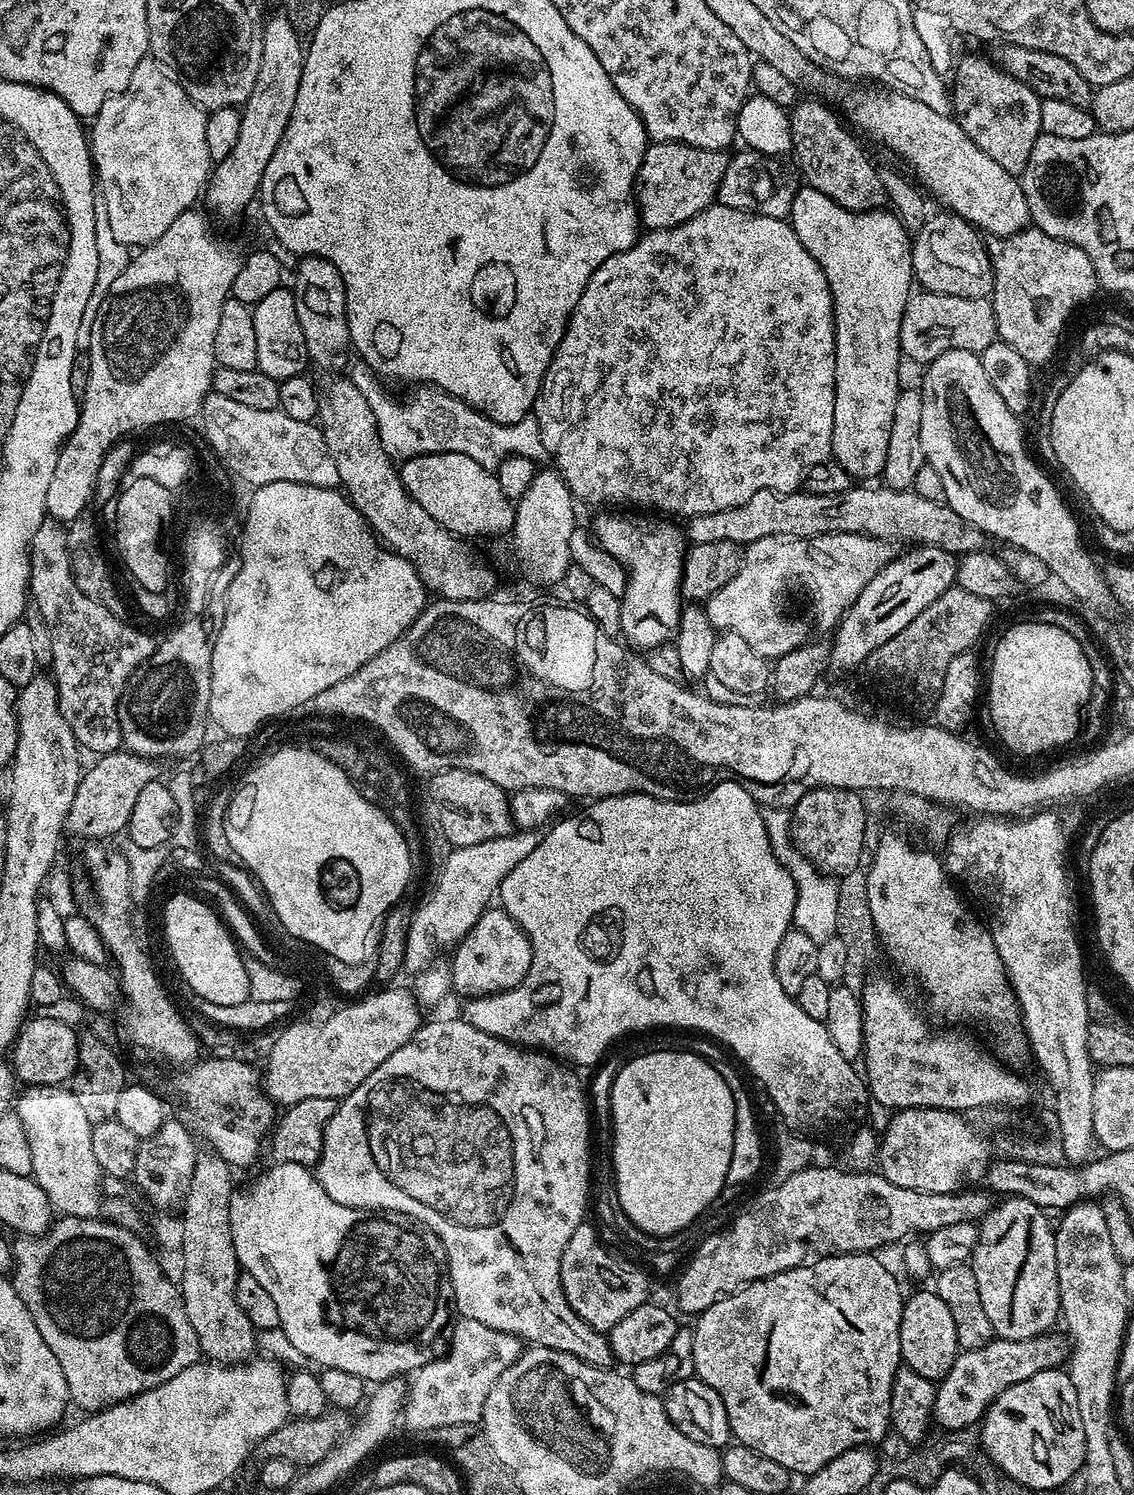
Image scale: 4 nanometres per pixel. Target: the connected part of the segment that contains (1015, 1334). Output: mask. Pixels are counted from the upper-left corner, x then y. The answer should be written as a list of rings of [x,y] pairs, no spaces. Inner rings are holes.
[[[1021,1196],[1001,1199],[978,1224],[976,1249],[970,1261],[974,1278],[978,1282],[978,1295],[982,1298],[982,1307],[990,1317],[993,1333],[1002,1340],[1025,1340],[1042,1336],[1053,1331],[1060,1316],[1060,1283],[1056,1273],[1056,1233],[1053,1225],[1048,1225],[1049,1213],[1026,1202]]]

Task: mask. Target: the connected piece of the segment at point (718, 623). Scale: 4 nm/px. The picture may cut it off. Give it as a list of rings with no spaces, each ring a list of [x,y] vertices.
[[[831,532],[821,536],[763,536],[758,538],[758,542],[749,544],[743,549],[738,574],[734,574],[734,578],[730,578],[730,582],[726,582],[726,586],[722,586],[722,590],[718,590],[706,602],[709,620],[716,630],[727,630],[738,634],[738,638],[743,638],[746,641],[746,646],[750,646],[750,650],[754,650],[759,656],[775,658],[782,654],[790,654],[790,650],[794,650],[803,644],[809,644],[811,640],[823,637],[835,629],[844,613],[852,607],[858,598],[858,594],[862,594],[866,582],[870,582],[870,578],[874,578],[874,574],[878,574],[878,570],[882,570],[891,562],[894,555],[892,548],[893,545],[887,540],[879,540],[876,536],[863,536],[857,532]]]

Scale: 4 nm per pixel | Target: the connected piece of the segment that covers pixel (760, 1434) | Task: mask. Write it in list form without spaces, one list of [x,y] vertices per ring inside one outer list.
[[[841,1252],[841,1253],[840,1253],[840,1255],[838,1255],[838,1256],[822,1256],[822,1257],[820,1257],[820,1259],[819,1259],[819,1260],[814,1260],[814,1261],[811,1261],[811,1262],[809,1262],[809,1263],[806,1263],[806,1264],[803,1264],[803,1265],[802,1265],[802,1266],[798,1266],[798,1267],[797,1267],[797,1268],[791,1268],[791,1269],[790,1269],[790,1270],[786,1270],[786,1271],[785,1271],[785,1272],[779,1272],[779,1273],[778,1273],[778,1274],[774,1274],[774,1275],[773,1275],[773,1276],[768,1276],[768,1277],[766,1277],[766,1279],[765,1279],[765,1280],[756,1280],[756,1281],[754,1281],[754,1283],[753,1283],[753,1284],[746,1284],[746,1285],[744,1285],[744,1287],[742,1287],[742,1288],[739,1288],[739,1290],[738,1290],[738,1291],[737,1291],[737,1292],[731,1292],[731,1293],[730,1293],[730,1294],[729,1294],[729,1296],[723,1296],[723,1297],[722,1297],[722,1299],[720,1299],[720,1300],[719,1300],[719,1301],[718,1301],[718,1302],[714,1302],[714,1306],[710,1306],[710,1307],[709,1307],[709,1308],[707,1308],[707,1310],[706,1310],[706,1311],[705,1311],[705,1312],[702,1312],[702,1313],[699,1313],[699,1315],[697,1315],[697,1316],[696,1316],[696,1317],[695,1317],[695,1320],[696,1320],[696,1324],[695,1324],[695,1323],[694,1323],[694,1327],[693,1327],[693,1328],[692,1328],[692,1337],[693,1337],[693,1338],[694,1338],[694,1366],[695,1366],[695,1367],[696,1367],[696,1370],[695,1370],[695,1373],[694,1373],[694,1376],[695,1376],[695,1379],[698,1379],[698,1380],[700,1380],[700,1381],[702,1381],[702,1383],[703,1383],[703,1384],[705,1384],[705,1385],[706,1385],[706,1386],[710,1386],[710,1390],[714,1390],[714,1391],[715,1391],[715,1392],[716,1392],[716,1393],[717,1393],[717,1394],[718,1394],[718,1398],[722,1398],[722,1406],[726,1406],[726,1414],[727,1414],[727,1415],[728,1415],[728,1417],[729,1417],[729,1418],[730,1418],[730,1426],[731,1426],[731,1427],[732,1427],[732,1434],[733,1434],[733,1437],[735,1437],[735,1439],[736,1439],[736,1440],[737,1440],[737,1441],[739,1441],[739,1443],[742,1443],[742,1444],[745,1444],[745,1445],[746,1445],[746,1446],[750,1446],[750,1450],[758,1450],[758,1454],[766,1454],[766,1458],[771,1458],[771,1460],[772,1460],[772,1461],[774,1461],[774,1462],[778,1462],[778,1466],[782,1466],[782,1467],[783,1467],[783,1468],[784,1468],[784,1469],[786,1469],[786,1470],[787,1470],[787,1471],[788,1471],[788,1472],[789,1472],[789,1473],[790,1473],[790,1474],[796,1474],[796,1472],[801,1472],[801,1474],[802,1474],[802,1475],[801,1475],[801,1477],[804,1477],[804,1478],[807,1478],[807,1477],[809,1477],[809,1476],[811,1476],[811,1475],[812,1475],[812,1473],[813,1473],[813,1472],[817,1472],[817,1471],[818,1471],[818,1470],[822,1470],[822,1466],[826,1466],[826,1462],[831,1462],[831,1460],[832,1460],[832,1459],[833,1459],[833,1458],[838,1458],[838,1454],[846,1454],[846,1450],[850,1450],[850,1449],[851,1449],[851,1448],[863,1448],[863,1447],[865,1447],[865,1446],[876,1446],[876,1443],[878,1443],[878,1442],[879,1442],[879,1440],[880,1440],[880,1439],[882,1439],[882,1438],[883,1438],[883,1436],[884,1436],[884,1435],[886,1435],[886,1434],[887,1434],[887,1435],[889,1435],[889,1432],[890,1432],[890,1425],[891,1425],[891,1422],[892,1422],[892,1415],[891,1415],[891,1414],[890,1414],[890,1390],[891,1390],[891,1389],[892,1389],[892,1387],[893,1387],[893,1386],[894,1386],[894,1374],[895,1374],[895,1373],[896,1373],[896,1372],[897,1372],[897,1370],[899,1370],[899,1369],[900,1369],[900,1367],[901,1367],[901,1366],[902,1366],[902,1361],[901,1361],[901,1359],[900,1359],[900,1327],[901,1327],[901,1326],[902,1326],[902,1310],[903,1310],[903,1309],[904,1309],[904,1302],[905,1302],[905,1299],[906,1299],[906,1296],[905,1296],[905,1293],[903,1293],[903,1294],[902,1294],[902,1293],[900,1293],[900,1284],[899,1284],[899,1282],[898,1282],[898,1281],[896,1281],[896,1276],[895,1276],[895,1274],[894,1274],[894,1273],[892,1273],[892,1272],[891,1272],[891,1270],[890,1270],[890,1269],[888,1269],[888,1268],[887,1268],[887,1266],[886,1266],[886,1265],[884,1265],[884,1264],[883,1264],[883,1262],[882,1262],[882,1261],[880,1261],[880,1260],[879,1260],[879,1258],[878,1258],[878,1257],[879,1257],[879,1255],[876,1255],[876,1254],[869,1254],[869,1253],[867,1253],[867,1252]]]

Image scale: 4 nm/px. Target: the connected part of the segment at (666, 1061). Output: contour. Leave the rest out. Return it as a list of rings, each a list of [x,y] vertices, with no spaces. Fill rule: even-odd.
[[[648,1052],[645,1056],[636,1056],[629,1064],[620,1064],[614,1082],[612,1083],[612,1118],[610,1127],[612,1127],[612,1156],[610,1156],[611,1171],[614,1173],[614,1181],[616,1187],[616,1203],[626,1215],[630,1218],[630,1222],[634,1222],[636,1228],[640,1228],[647,1236],[675,1236],[683,1233],[683,1228],[688,1228],[716,1199],[720,1196],[720,1191],[726,1188],[728,1184],[728,1167],[730,1166],[730,1150],[734,1146],[734,1094],[730,1094],[730,1086],[726,1086],[726,1082],[722,1082],[722,1074],[719,1067],[714,1063],[707,1064],[700,1056],[695,1056],[692,1052]]]

